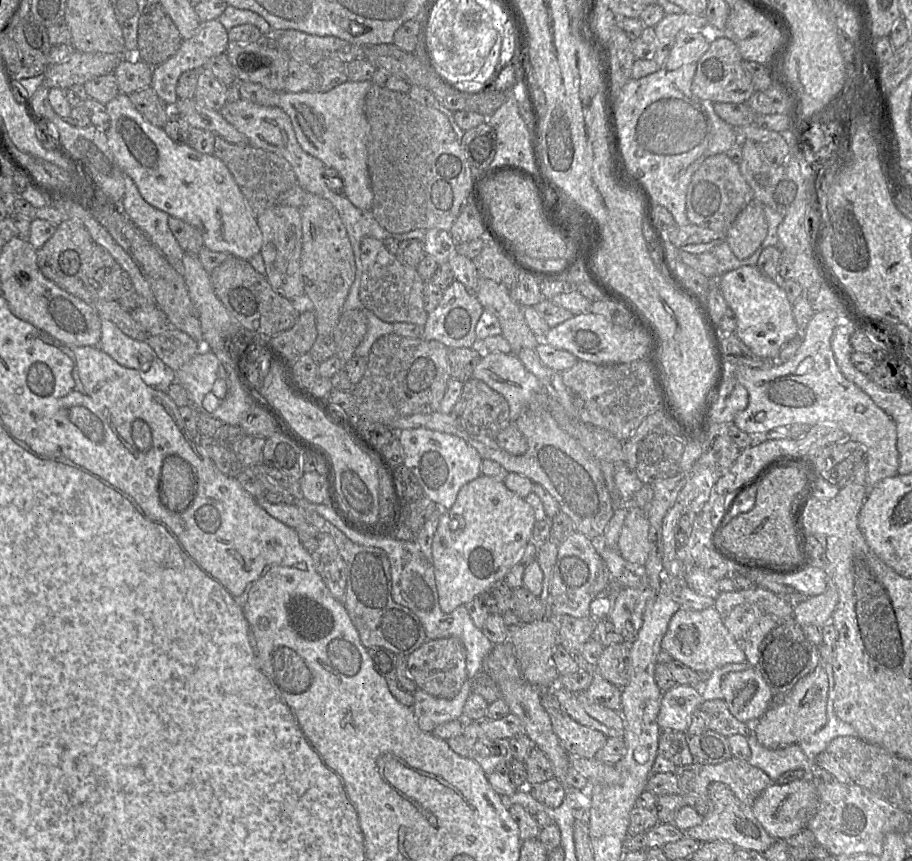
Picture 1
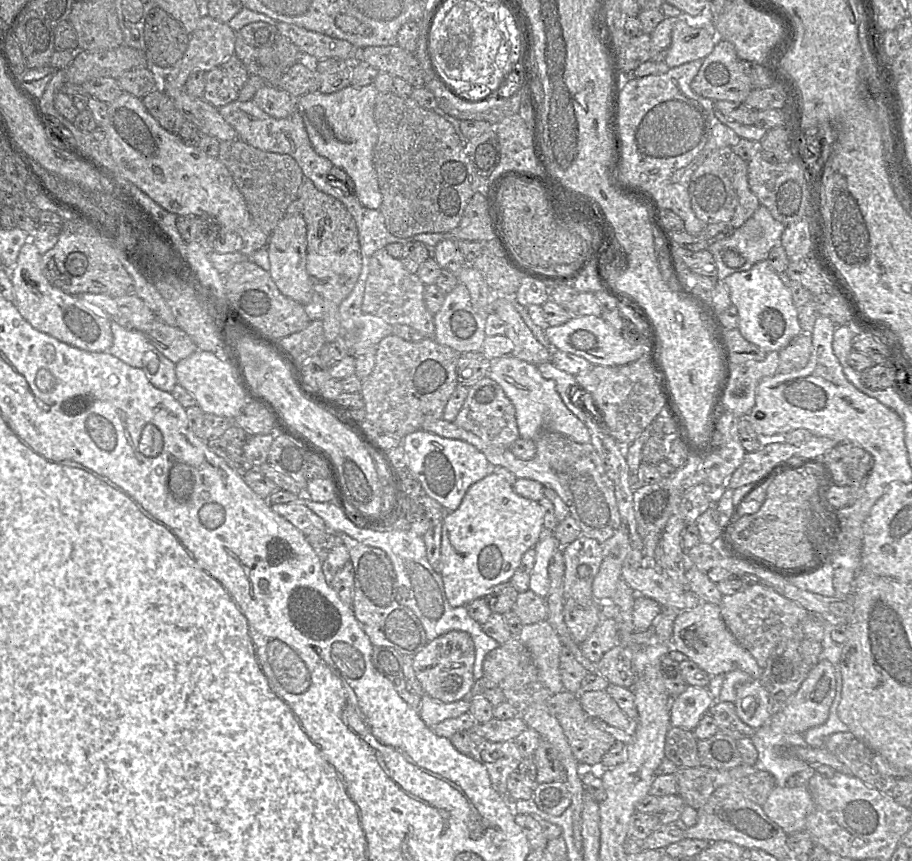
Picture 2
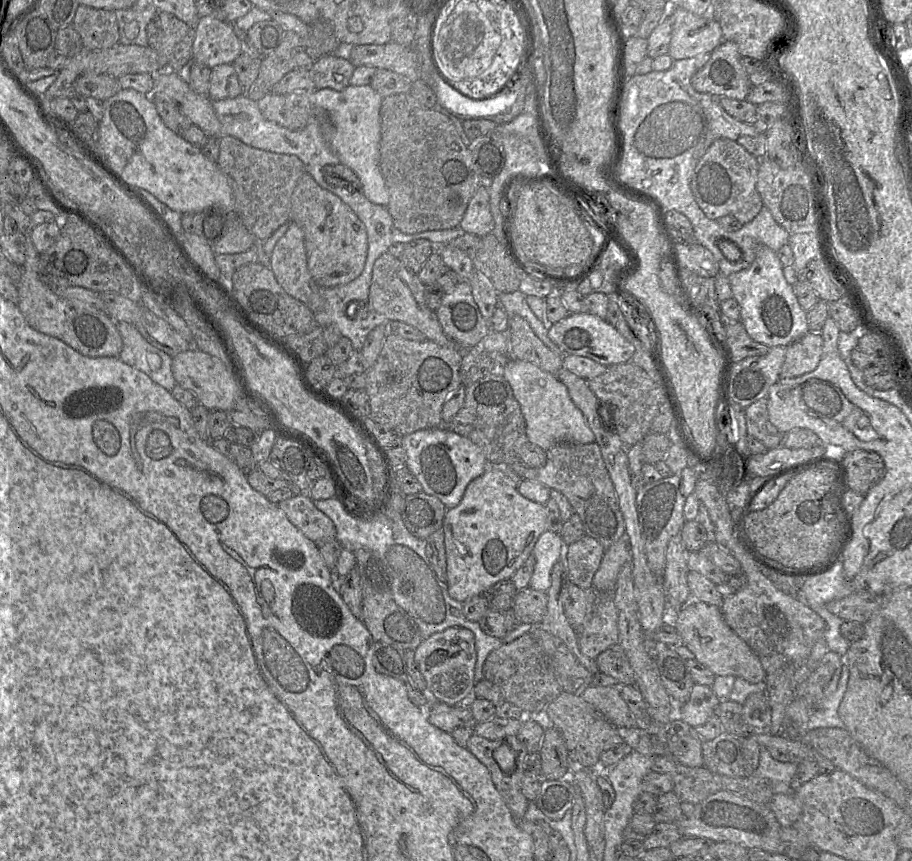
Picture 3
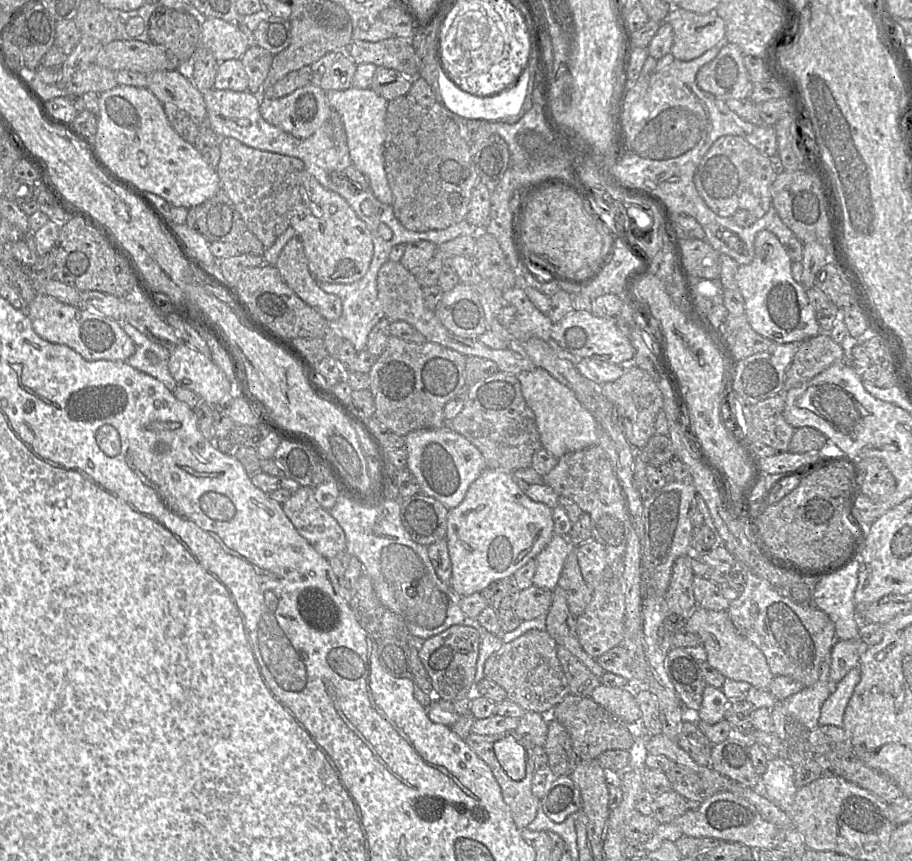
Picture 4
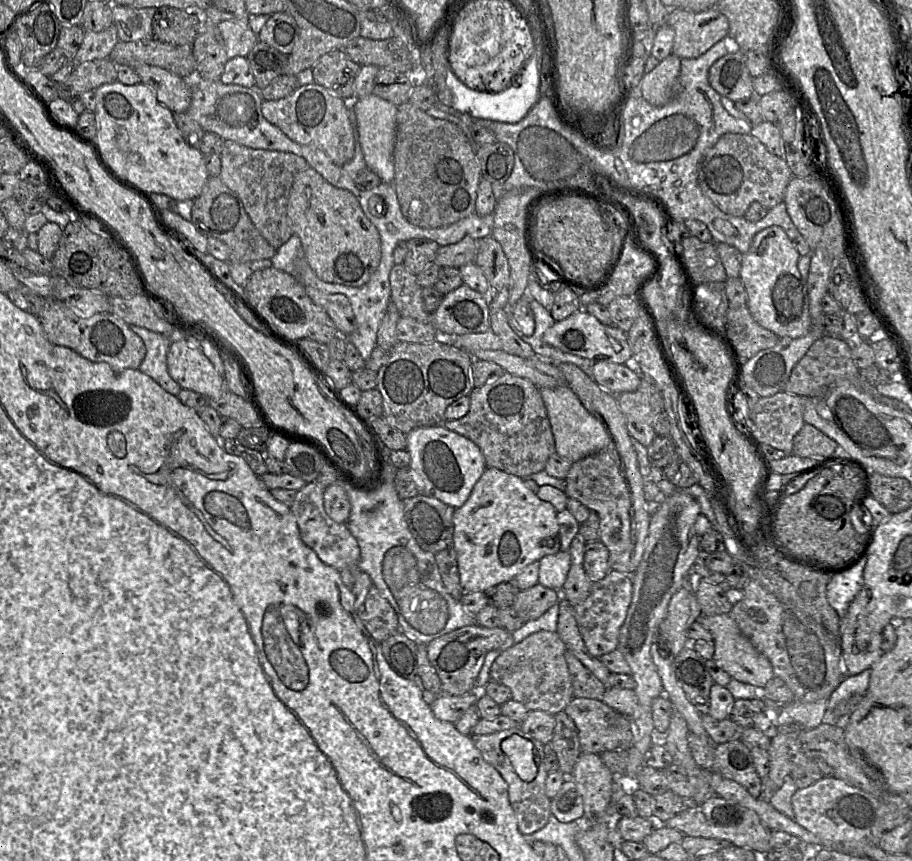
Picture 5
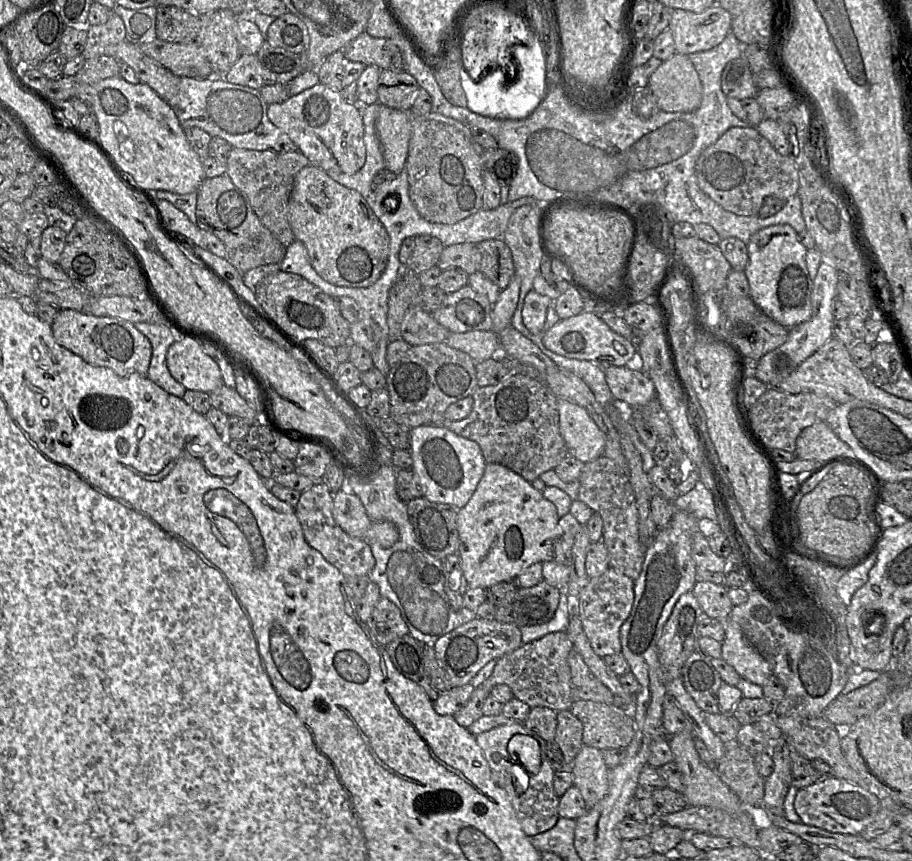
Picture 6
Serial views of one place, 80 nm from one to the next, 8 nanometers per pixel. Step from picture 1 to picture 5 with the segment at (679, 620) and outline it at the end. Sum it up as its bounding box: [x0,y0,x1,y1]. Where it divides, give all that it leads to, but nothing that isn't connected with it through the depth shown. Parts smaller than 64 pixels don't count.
[696,613,775,688]

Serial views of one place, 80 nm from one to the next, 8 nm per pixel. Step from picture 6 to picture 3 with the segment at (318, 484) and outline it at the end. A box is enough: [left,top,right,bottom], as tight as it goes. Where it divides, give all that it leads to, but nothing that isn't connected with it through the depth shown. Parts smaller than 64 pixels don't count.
[277,493,336,543]

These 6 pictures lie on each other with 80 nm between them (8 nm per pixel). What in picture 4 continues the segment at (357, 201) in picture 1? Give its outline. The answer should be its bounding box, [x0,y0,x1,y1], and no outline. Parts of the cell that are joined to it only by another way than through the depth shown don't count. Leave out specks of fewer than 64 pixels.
[325,87,393,204]

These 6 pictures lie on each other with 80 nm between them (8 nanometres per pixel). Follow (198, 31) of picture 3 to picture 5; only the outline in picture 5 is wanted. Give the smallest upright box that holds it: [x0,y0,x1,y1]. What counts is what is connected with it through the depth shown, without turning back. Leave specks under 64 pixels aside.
[217,20,259,59]

